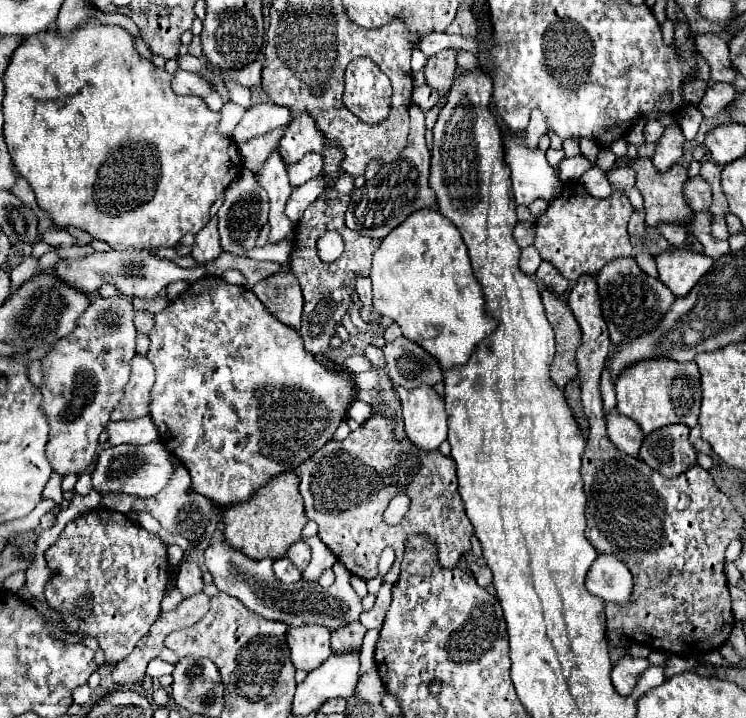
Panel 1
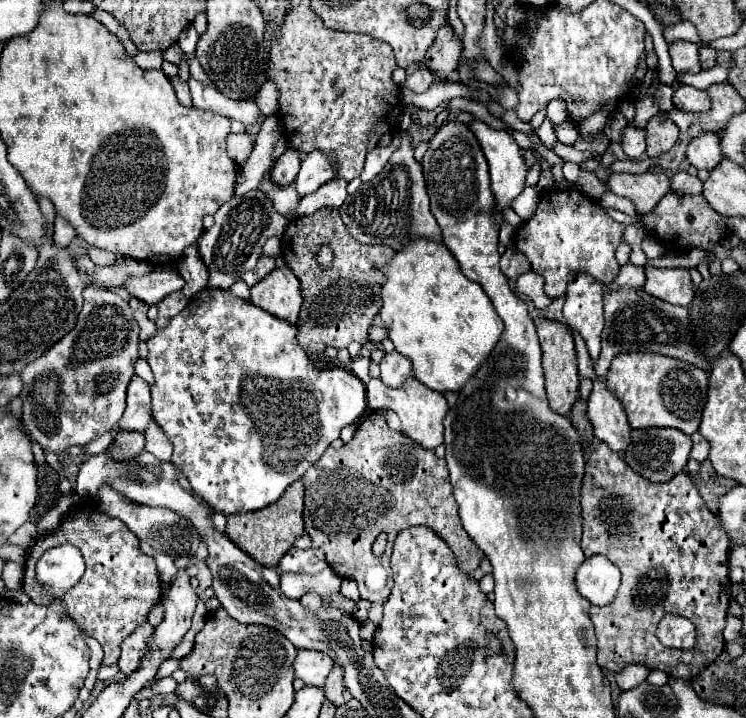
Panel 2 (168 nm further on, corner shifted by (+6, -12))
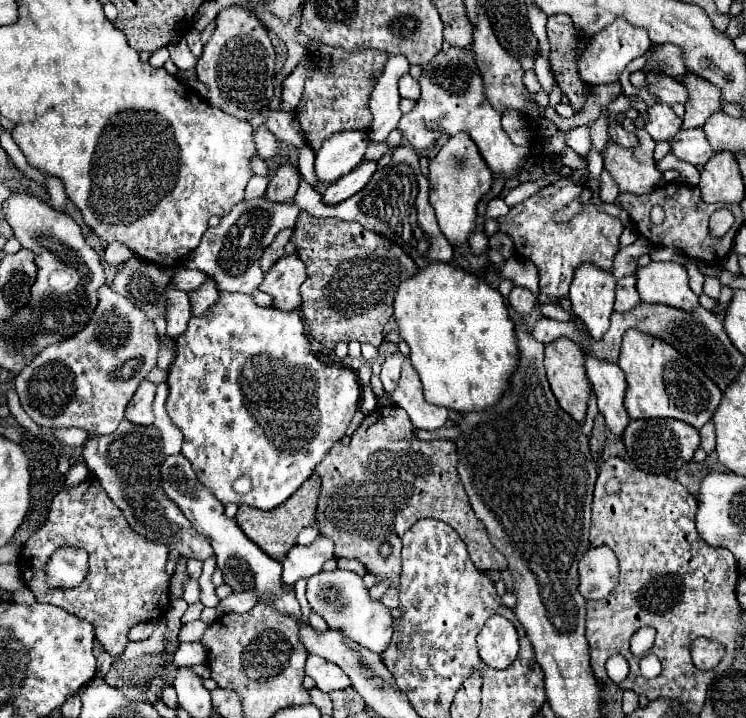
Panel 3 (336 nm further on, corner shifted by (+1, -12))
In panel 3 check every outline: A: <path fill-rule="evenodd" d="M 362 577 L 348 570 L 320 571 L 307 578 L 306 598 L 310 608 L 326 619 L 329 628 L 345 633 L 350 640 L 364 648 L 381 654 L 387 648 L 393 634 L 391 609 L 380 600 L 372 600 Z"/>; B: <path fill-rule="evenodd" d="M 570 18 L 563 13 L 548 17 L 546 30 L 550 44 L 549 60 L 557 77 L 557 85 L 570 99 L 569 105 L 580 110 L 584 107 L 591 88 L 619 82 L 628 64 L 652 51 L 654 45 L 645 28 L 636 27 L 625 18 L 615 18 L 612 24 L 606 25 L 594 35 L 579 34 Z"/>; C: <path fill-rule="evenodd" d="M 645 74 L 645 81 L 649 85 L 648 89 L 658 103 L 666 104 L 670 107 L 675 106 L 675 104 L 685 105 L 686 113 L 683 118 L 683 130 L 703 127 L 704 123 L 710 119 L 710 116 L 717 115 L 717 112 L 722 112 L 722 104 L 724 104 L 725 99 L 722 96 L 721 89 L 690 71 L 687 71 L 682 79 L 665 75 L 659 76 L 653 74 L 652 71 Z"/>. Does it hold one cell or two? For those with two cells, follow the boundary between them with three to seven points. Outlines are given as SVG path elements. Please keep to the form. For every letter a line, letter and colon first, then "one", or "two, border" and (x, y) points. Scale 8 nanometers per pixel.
A: one
B: two, border (578, 33), (572, 46), (572, 53), (579, 78), (590, 88)
C: two, border (681, 79), (688, 93), (688, 101), (685, 105)

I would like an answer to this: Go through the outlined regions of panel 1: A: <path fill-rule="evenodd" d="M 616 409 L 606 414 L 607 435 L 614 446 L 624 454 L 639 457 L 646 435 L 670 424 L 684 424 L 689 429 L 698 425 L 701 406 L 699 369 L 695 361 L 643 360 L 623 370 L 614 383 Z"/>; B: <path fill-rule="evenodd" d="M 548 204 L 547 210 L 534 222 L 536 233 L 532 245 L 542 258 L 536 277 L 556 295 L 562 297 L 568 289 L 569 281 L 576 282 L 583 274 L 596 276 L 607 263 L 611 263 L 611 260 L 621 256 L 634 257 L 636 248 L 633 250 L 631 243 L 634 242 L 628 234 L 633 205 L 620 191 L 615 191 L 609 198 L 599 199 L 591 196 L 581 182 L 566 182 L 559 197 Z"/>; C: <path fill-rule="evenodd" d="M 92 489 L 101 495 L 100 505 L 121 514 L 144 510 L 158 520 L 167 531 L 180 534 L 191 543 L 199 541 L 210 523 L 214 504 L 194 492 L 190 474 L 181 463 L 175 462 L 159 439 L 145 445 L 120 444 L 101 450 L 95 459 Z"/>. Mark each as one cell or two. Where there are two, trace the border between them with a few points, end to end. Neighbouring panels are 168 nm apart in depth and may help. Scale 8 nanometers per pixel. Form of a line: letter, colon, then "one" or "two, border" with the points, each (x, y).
A: two, border (615, 409), (634, 420), (646, 434)
B: two, border (542, 261), (549, 261), (568, 281)
C: two, border (174, 461), (171, 464), (168, 481), (154, 495), (140, 497), (122, 492), (101, 493)

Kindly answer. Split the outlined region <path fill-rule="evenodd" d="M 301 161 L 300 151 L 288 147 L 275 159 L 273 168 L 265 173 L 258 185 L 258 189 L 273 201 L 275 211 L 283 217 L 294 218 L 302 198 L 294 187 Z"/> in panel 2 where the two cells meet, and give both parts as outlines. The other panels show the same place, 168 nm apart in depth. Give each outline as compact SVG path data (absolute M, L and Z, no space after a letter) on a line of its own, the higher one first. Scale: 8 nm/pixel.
M288 147L281 156L275 159L275 164L269 177L276 186L294 185L301 164L301 153L296 148Z
M265 173L261 183L258 185L258 189L265 192L266 196L273 201L273 206L277 213L282 214L283 217L295 217L297 205L299 205L302 196L299 195L294 185L276 186L271 181L269 173Z

